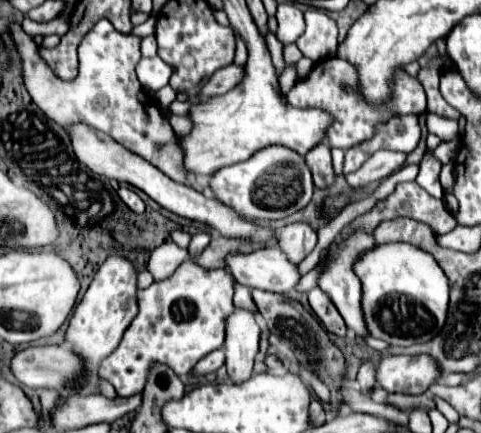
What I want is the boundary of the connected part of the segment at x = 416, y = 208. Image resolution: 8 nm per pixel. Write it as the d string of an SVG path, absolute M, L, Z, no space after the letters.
M408 181L408 183L398 183L392 195L388 195L384 201L378 201L368 213L358 215L350 225L346 225L346 227L340 231L340 235L338 235L336 241L342 243L342 241L346 241L346 239L348 239L352 233L356 233L356 231L364 231L364 233L372 235L374 229L376 229L382 221L394 219L394 217L410 217L410 219L416 219L416 221L428 225L436 235L450 233L450 231L456 227L456 219L454 219L454 215L444 207L444 201L442 201L442 199L436 199L436 197L428 195L428 191L424 191L416 181Z

